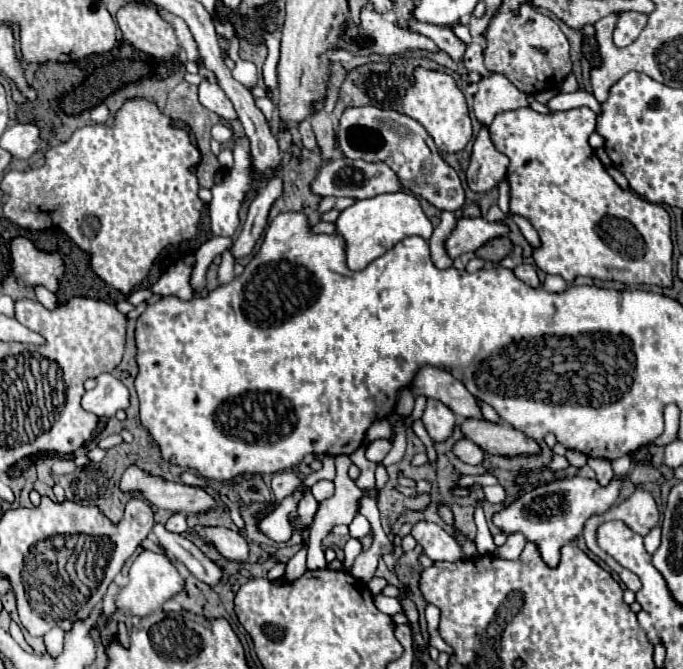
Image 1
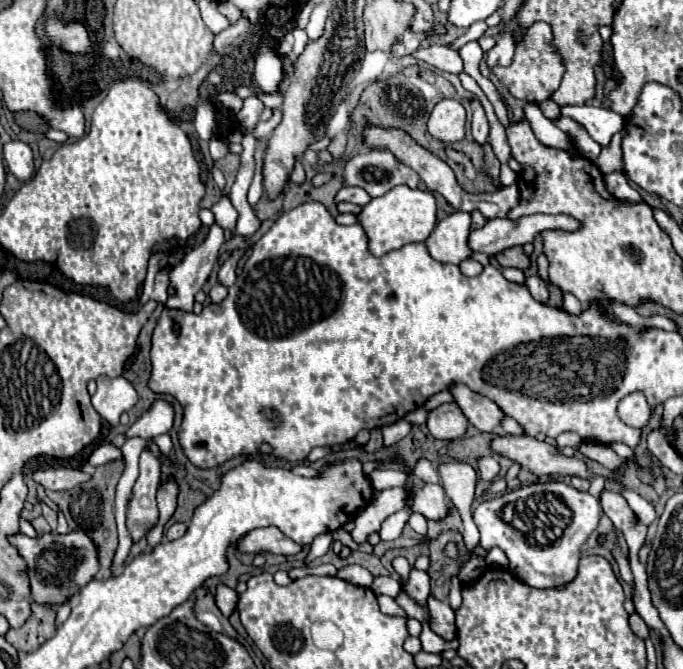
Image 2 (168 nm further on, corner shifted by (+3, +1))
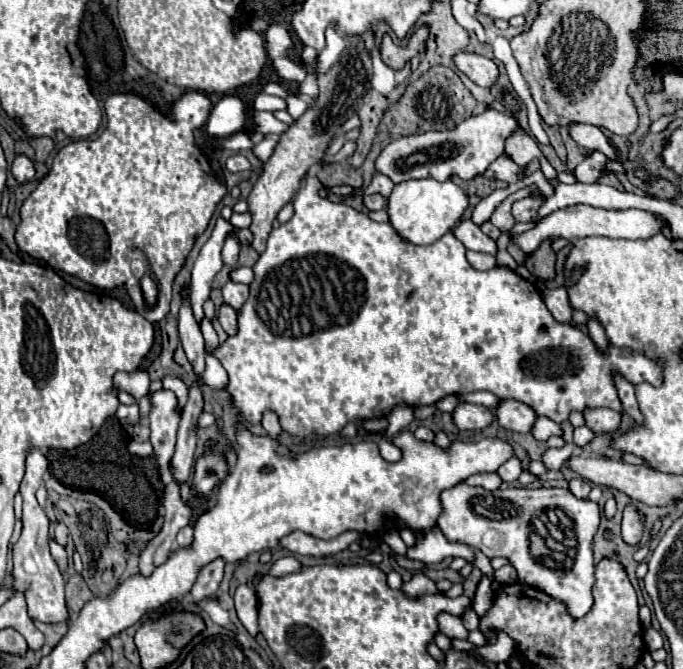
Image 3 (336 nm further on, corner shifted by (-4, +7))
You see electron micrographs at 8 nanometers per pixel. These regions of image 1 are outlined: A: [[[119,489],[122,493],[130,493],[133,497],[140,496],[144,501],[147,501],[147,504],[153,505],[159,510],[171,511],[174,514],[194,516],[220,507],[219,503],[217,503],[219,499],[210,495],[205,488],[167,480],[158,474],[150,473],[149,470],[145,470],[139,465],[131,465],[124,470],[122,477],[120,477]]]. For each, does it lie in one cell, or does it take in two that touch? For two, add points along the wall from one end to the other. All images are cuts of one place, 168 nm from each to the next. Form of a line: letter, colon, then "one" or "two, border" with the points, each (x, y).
A: one

